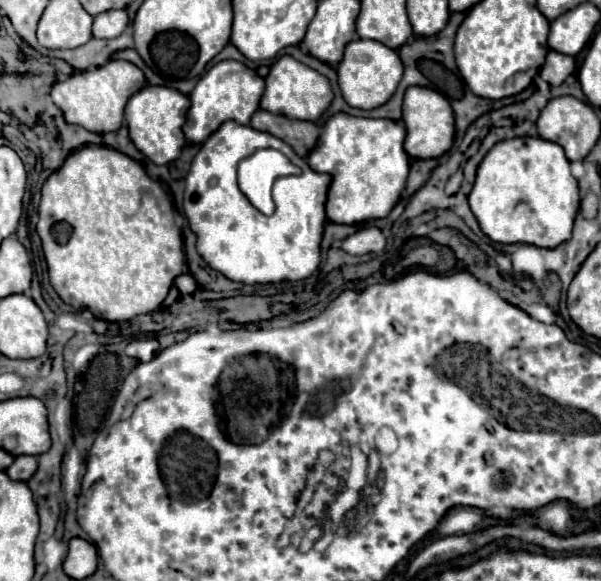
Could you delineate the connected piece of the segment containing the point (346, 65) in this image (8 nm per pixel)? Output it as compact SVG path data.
M353 40L347 44L345 56L337 68L339 74L339 88L343 92L343 98L349 106L371 110L377 106L383 106L395 92L401 76L403 76L403 64L395 50L383 46L375 40Z

